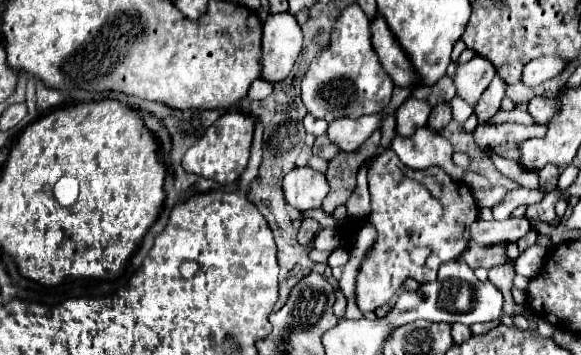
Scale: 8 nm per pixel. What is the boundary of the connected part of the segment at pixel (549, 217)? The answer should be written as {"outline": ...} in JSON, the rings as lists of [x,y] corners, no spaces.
{"outline":[[[558,190],[546,194],[546,198],[544,198],[540,204],[528,206],[526,218],[528,218],[528,220],[540,220],[540,222],[546,222],[546,224],[550,224],[550,226],[558,226],[558,224],[562,222],[562,220],[556,216],[556,212],[554,212],[554,204],[558,202],[558,198],[560,198]]]}

